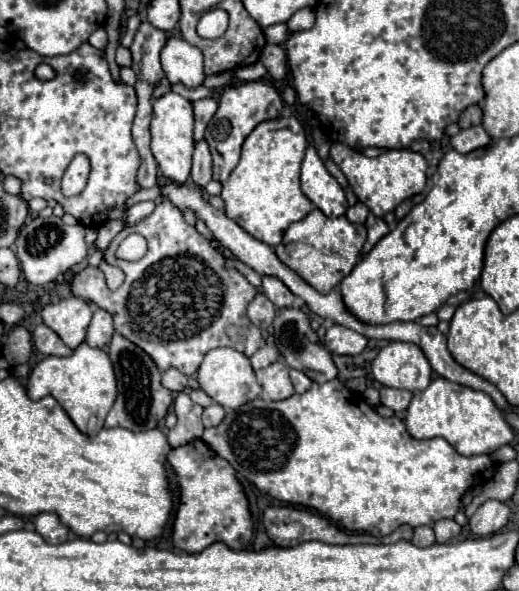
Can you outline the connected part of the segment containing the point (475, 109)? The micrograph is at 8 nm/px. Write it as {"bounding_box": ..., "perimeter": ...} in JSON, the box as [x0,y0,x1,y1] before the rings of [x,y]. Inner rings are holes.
{"bounding_box":[458,105,482,129],"perimeter":[[[472,105],[460,114],[458,124],[460,124],[461,129],[466,129],[474,124],[480,124],[480,118],[482,118],[482,108],[479,105]]]}

